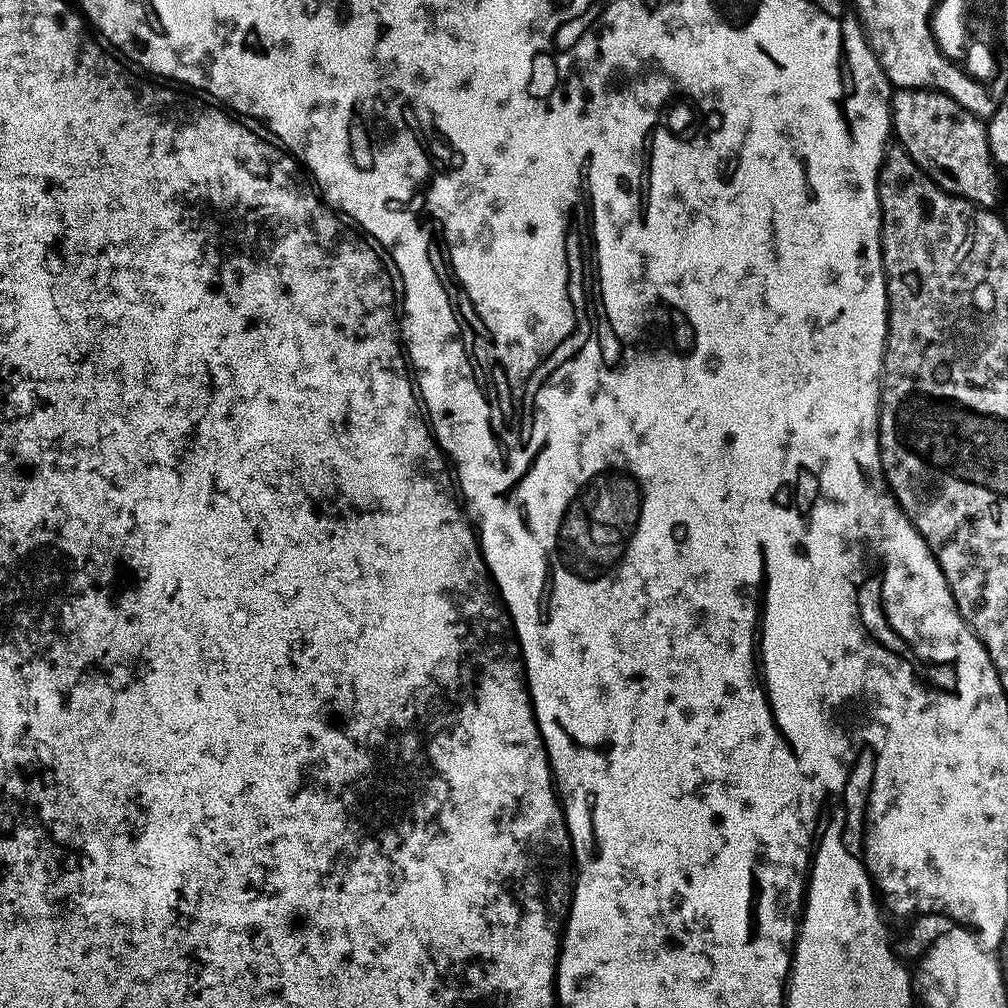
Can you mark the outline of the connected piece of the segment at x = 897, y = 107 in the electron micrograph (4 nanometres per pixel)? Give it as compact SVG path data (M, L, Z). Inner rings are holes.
M901 88L892 94L892 132L898 139L899 147L910 154L910 158L939 188L952 196L961 196L979 208L995 209L1000 196L998 165L992 158L988 141L988 125L981 117L966 110L945 92L931 88Z

